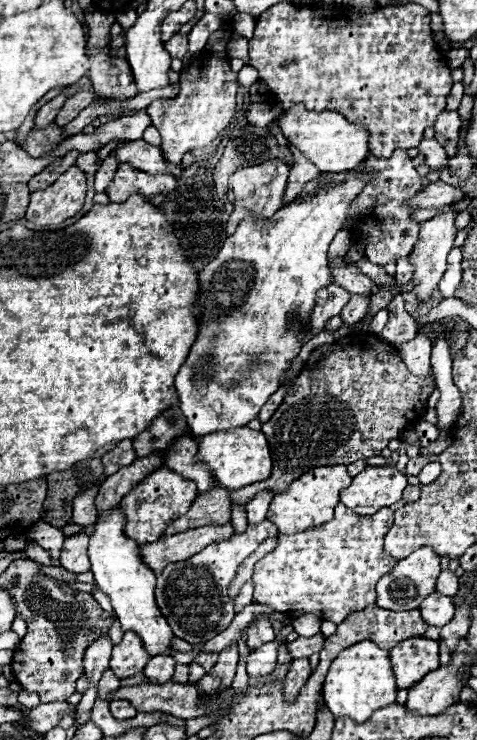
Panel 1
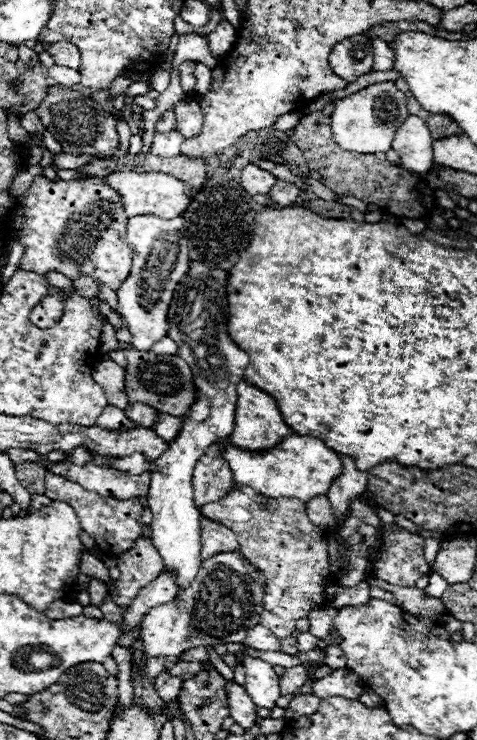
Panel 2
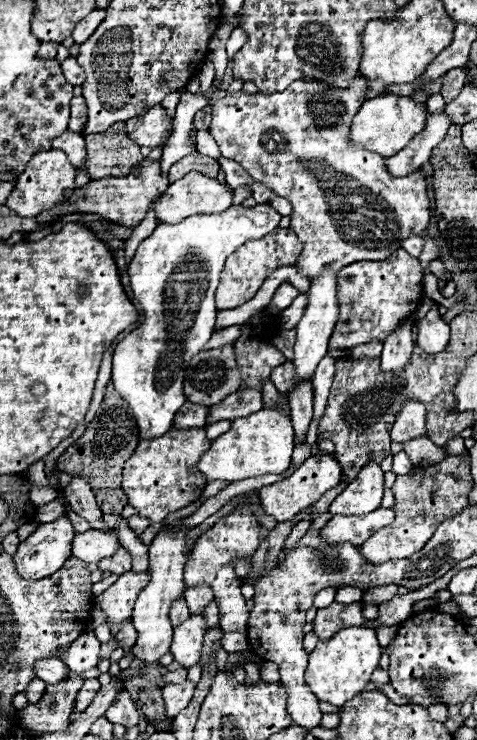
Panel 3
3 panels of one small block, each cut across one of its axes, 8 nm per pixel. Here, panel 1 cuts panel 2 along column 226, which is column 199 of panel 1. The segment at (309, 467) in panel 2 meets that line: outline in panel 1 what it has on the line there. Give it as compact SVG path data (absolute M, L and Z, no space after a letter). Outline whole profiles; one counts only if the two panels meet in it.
M248 426L202 436L202 440L198 442L196 460L204 462L210 468L214 480L222 488L228 488L228 490L240 490L254 482L266 480L272 472L272 458L270 458L270 448L268 448L266 436Z

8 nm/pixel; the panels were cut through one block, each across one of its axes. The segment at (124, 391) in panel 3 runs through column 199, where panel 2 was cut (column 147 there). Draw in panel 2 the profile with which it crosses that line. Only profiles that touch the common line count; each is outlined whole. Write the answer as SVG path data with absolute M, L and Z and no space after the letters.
M158 216L128 218L126 242L132 248L132 270L116 290L118 312L126 318L126 328L132 334L128 342L134 350L150 352L152 344L168 334L168 308L174 288L188 272L188 248L184 244L184 218L162 220Z

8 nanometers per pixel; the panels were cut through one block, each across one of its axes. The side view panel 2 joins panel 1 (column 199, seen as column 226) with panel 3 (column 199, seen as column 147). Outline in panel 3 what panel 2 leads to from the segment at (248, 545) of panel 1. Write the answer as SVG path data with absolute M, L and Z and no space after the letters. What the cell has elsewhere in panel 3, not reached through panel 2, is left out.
M190 616L186 622L174 628L174 640L170 646L170 652L174 656L174 662L182 664L182 668L190 668L198 664L200 650L202 650L202 638L204 638L204 616Z

